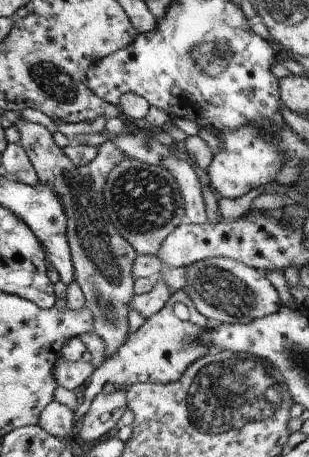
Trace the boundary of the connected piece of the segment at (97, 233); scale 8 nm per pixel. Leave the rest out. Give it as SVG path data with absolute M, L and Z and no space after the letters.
M19 121L16 126L19 132L18 144L23 148L27 154L37 179L41 184L48 184L54 191L54 194L62 203L62 208L66 217L67 227L67 243L70 251L70 258L72 261L74 279L79 286L84 297L84 307L91 312L92 317L92 331L95 332L101 341L103 341L104 359L110 358L118 349L126 342L128 333L127 316L129 313L128 304L135 295L133 284L134 278L132 275L132 263L135 261L136 251L116 233L115 227L107 217L107 212L104 208L104 181L107 174L111 171L113 166L116 166L125 155L123 152L112 144L111 142L104 142L98 146L97 155L80 170L74 163L69 161L69 158L64 155L61 148L55 146L53 138L49 131L41 125L34 124L28 121Z

